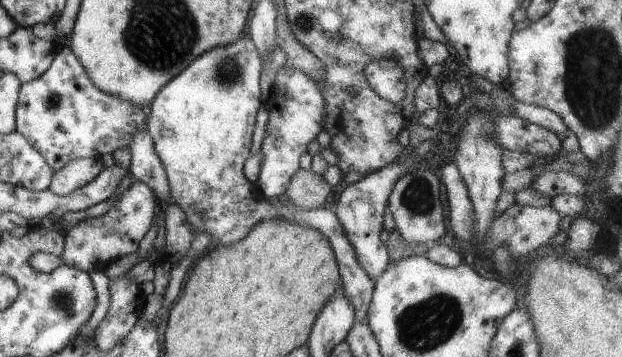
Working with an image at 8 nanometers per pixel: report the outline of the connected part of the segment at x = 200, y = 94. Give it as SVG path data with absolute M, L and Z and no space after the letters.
M242 35L235 40L235 43L213 47L195 57L151 100L146 108L145 128L151 136L153 149L163 164L171 202L177 204L186 215L191 225L191 232L195 233L195 236L198 233L207 233L211 239L210 243L214 243L216 247L243 239L255 223L271 217L287 219L287 222L291 221L299 227L317 229L331 245L341 278L341 293L355 311L354 323L365 322L375 281L369 279L369 275L359 267L350 240L347 239L332 208L319 206L302 210L284 200L268 201L259 193L255 183L250 183L243 175L243 163L249 157L249 147L251 147L255 113L261 103L258 81L261 68L261 55L257 53L253 41L248 35Z

